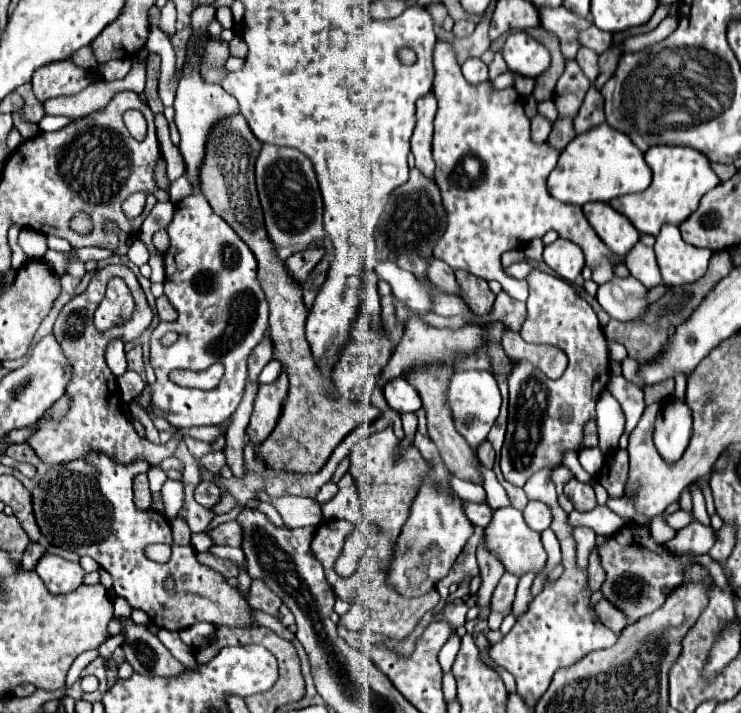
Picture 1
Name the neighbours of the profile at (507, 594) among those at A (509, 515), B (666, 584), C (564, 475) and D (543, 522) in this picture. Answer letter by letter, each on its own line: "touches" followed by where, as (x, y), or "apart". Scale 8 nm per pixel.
A: touches (513, 573)
B: apart
C: apart
D: apart

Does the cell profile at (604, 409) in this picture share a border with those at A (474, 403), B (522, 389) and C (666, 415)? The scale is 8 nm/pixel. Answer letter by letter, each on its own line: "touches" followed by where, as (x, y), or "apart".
A: apart
B: touches (596, 402)
C: apart

